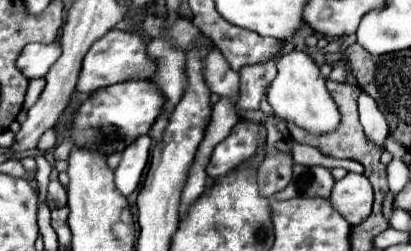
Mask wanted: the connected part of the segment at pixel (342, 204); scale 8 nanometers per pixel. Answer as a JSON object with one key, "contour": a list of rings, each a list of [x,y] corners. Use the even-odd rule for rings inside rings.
{"contour":[[[348,173],[344,179],[336,181],[330,203],[332,207],[350,223],[358,225],[372,213],[372,185],[364,175]]]}

